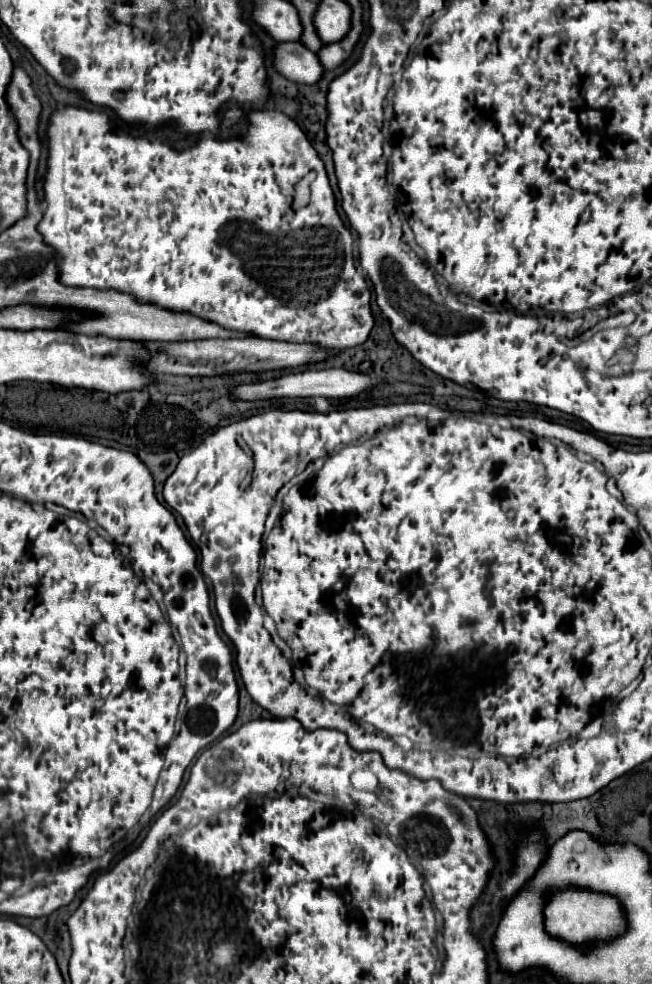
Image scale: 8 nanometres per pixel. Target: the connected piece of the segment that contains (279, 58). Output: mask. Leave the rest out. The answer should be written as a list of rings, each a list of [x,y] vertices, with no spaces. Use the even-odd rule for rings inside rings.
[[[281,42],[273,48],[273,68],[295,84],[315,84],[323,68],[315,52],[301,46],[301,42]]]

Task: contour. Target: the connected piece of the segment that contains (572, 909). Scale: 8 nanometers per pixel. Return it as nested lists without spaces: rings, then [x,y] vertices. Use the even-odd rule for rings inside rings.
[[[579,888],[553,892],[545,906],[545,920],[547,920],[545,930],[553,930],[555,936],[575,946],[581,946],[587,940],[609,940],[625,930],[623,912],[615,898],[601,896],[589,890],[579,890]]]

